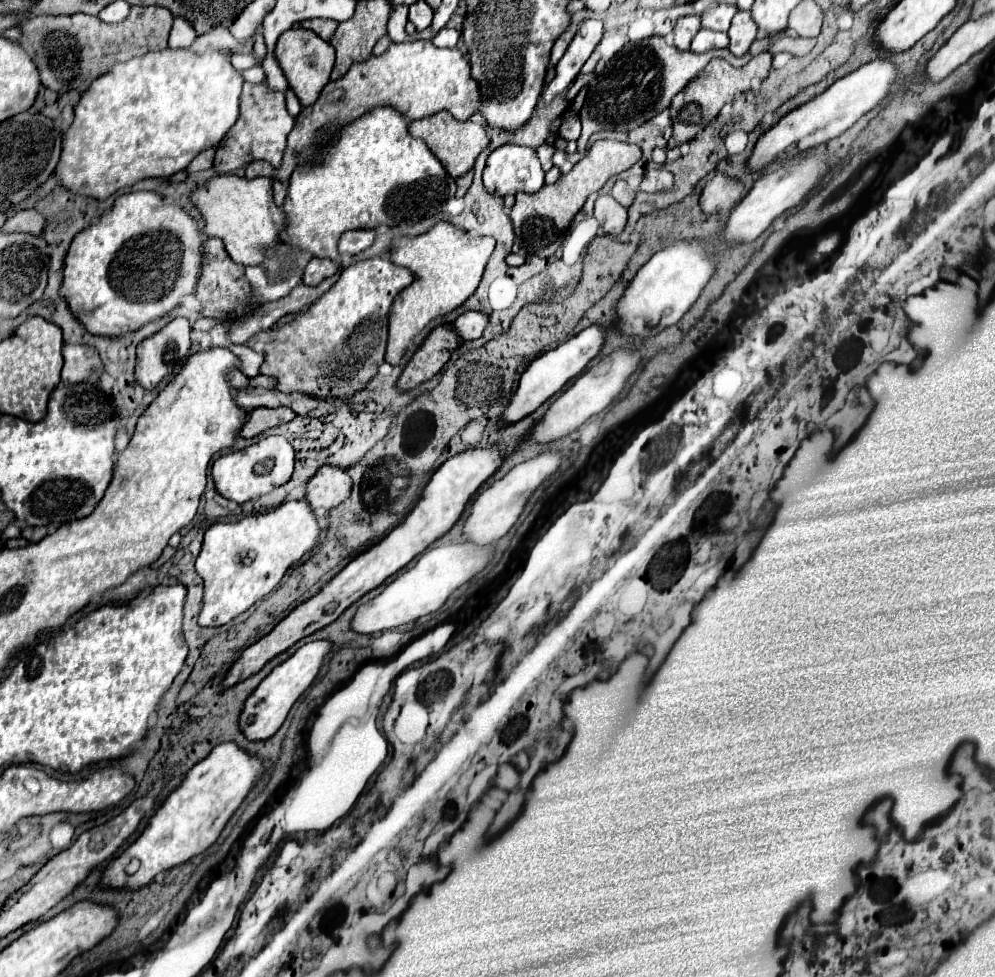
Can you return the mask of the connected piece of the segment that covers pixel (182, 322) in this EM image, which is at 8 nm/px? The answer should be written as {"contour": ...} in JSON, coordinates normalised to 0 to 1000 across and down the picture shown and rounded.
{"contour":[[[175,325],[159,342],[141,350],[135,389],[147,401],[153,401],[167,385],[179,381],[189,360],[191,330],[187,325]]]}

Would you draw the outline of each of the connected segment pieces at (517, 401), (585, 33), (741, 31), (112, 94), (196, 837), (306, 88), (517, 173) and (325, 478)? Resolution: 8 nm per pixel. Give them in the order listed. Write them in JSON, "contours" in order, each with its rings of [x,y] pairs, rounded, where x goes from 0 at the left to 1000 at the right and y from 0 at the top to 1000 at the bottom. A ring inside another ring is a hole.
{"contours":[[[[593,332],[591,336],[587,336],[585,340],[575,344],[571,350],[541,364],[525,383],[521,399],[519,399],[517,407],[513,409],[513,416],[507,420],[507,424],[505,424],[507,434],[521,432],[523,428],[535,424],[543,414],[547,414],[555,403],[559,403],[571,389],[585,383],[585,379],[591,375],[591,371],[605,358],[605,352],[607,352],[607,336],[603,332]]],[[[591,18],[581,27],[579,39],[573,43],[571,51],[559,66],[557,82],[545,94],[545,102],[549,108],[553,108],[561,96],[565,96],[573,90],[573,86],[579,82],[583,70],[587,68],[587,63],[593,59],[593,55],[601,47],[603,39],[605,39],[605,20],[603,18]]],[[[740,12],[740,16],[736,18],[736,27],[732,31],[732,37],[734,37],[734,53],[738,57],[748,57],[752,55],[756,43],[760,41],[760,35],[762,35],[762,29],[754,16],[754,12]]],[[[165,49],[117,66],[111,74],[92,84],[74,111],[74,125],[64,137],[56,180],[62,190],[72,197],[76,194],[78,199],[105,205],[139,184],[183,176],[203,154],[219,149],[235,129],[245,84],[243,74],[233,68],[231,57],[213,49],[205,55],[197,55],[189,49]]],[[[223,759],[215,764],[215,768],[199,780],[185,796],[181,807],[177,807],[167,821],[157,829],[151,837],[147,850],[139,856],[139,860],[123,872],[105,893],[105,907],[127,907],[141,909],[153,903],[153,899],[173,886],[179,886],[191,880],[197,874],[203,874],[209,866],[213,866],[223,854],[231,835],[245,821],[249,811],[257,805],[257,800],[265,794],[265,778],[249,768],[241,766],[237,759]],[[133,878],[141,880],[141,888],[137,895],[127,895],[127,886]]],[[[291,29],[285,35],[281,35],[277,45],[277,59],[283,68],[285,76],[289,78],[293,94],[299,98],[304,108],[314,108],[328,84],[332,82],[332,74],[336,70],[336,51],[330,43],[326,43],[320,35],[306,29]]],[[[509,147],[492,156],[486,172],[486,192],[503,203],[521,197],[539,199],[547,190],[547,174],[535,151]]],[[[324,477],[308,497],[308,510],[318,520],[336,520],[350,510],[354,502],[354,491],[350,489],[348,479]]]]}

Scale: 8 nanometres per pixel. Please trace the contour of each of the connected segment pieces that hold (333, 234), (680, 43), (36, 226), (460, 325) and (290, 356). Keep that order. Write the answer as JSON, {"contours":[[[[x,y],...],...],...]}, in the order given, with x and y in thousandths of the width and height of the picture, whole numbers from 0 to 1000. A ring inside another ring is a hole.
{"contours":[[[[392,108],[378,111],[344,135],[340,147],[332,154],[324,170],[302,170],[291,180],[289,199],[285,205],[285,217],[289,223],[287,235],[283,235],[283,248],[295,250],[304,256],[312,256],[316,262],[332,264],[340,268],[340,244],[348,235],[374,235],[380,231],[400,231],[404,225],[410,229],[418,229],[426,225],[428,221],[434,221],[444,215],[450,203],[458,199],[458,186],[454,180],[448,178],[444,168],[438,164],[438,160],[430,154],[430,149],[414,141],[410,137],[410,123],[406,117],[398,115]]],[[[691,16],[683,18],[679,29],[677,29],[677,45],[681,51],[693,51],[695,39],[704,31],[704,18],[702,16]]],[[[30,213],[30,215],[20,215],[20,217],[12,219],[6,225],[6,229],[2,231],[2,235],[6,235],[6,237],[28,237],[28,240],[38,242],[38,240],[42,240],[44,231],[46,231],[46,221],[36,217],[34,213]]],[[[468,319],[462,325],[458,325],[456,338],[458,338],[460,346],[462,346],[462,352],[482,346],[488,332],[490,332],[490,325],[486,321],[482,321],[482,319]]],[[[370,264],[346,274],[340,289],[322,307],[318,307],[308,321],[299,323],[295,330],[287,332],[281,338],[261,340],[249,348],[249,354],[253,358],[265,362],[261,383],[281,389],[279,397],[283,401],[306,401],[322,407],[330,407],[330,401],[334,405],[352,405],[358,399],[366,397],[378,385],[380,375],[386,371],[392,313],[398,303],[414,291],[414,287],[416,280],[410,274],[398,272],[388,264]]]]}

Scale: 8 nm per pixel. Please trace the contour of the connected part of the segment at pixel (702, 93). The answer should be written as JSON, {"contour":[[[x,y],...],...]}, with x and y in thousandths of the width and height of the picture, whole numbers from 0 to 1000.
{"contour":[[[766,53],[766,55],[758,57],[746,70],[738,70],[736,66],[732,66],[728,61],[716,61],[712,66],[712,70],[675,102],[673,119],[675,119],[677,137],[671,145],[671,151],[693,145],[704,133],[710,131],[712,125],[716,125],[722,119],[722,115],[726,113],[728,106],[736,104],[740,100],[740,96],[752,94],[756,90],[756,82],[770,82],[772,74],[774,74],[774,66],[776,66],[776,55],[772,55],[772,53]]]}

